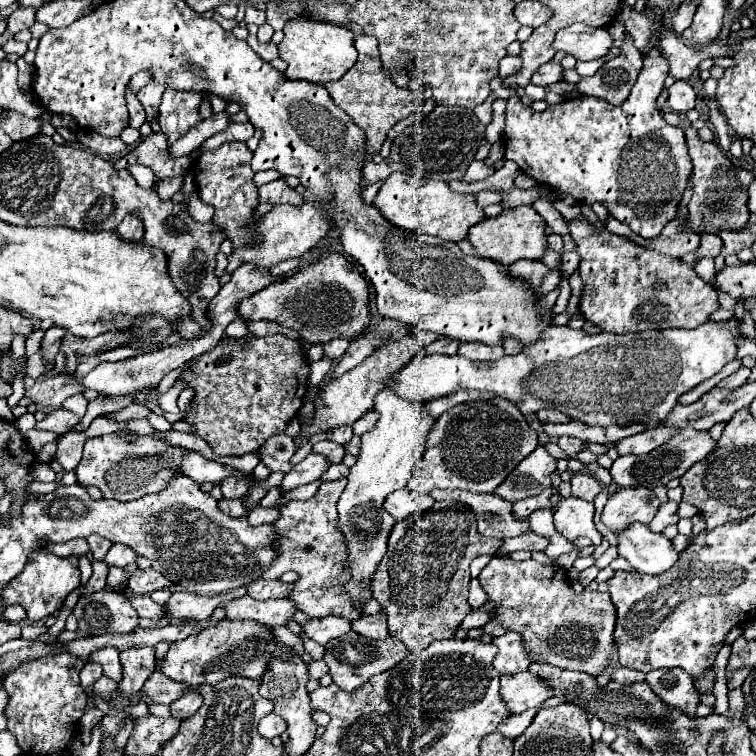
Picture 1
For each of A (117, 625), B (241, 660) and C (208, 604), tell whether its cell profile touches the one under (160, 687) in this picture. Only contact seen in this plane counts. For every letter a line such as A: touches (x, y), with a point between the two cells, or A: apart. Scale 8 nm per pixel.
A: apart
B: touches (173, 679)
C: apart

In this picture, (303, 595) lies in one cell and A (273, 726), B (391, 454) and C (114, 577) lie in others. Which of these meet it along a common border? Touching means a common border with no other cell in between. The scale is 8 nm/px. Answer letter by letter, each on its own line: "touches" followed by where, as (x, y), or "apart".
A: apart
B: touches (347, 549)
C: apart

